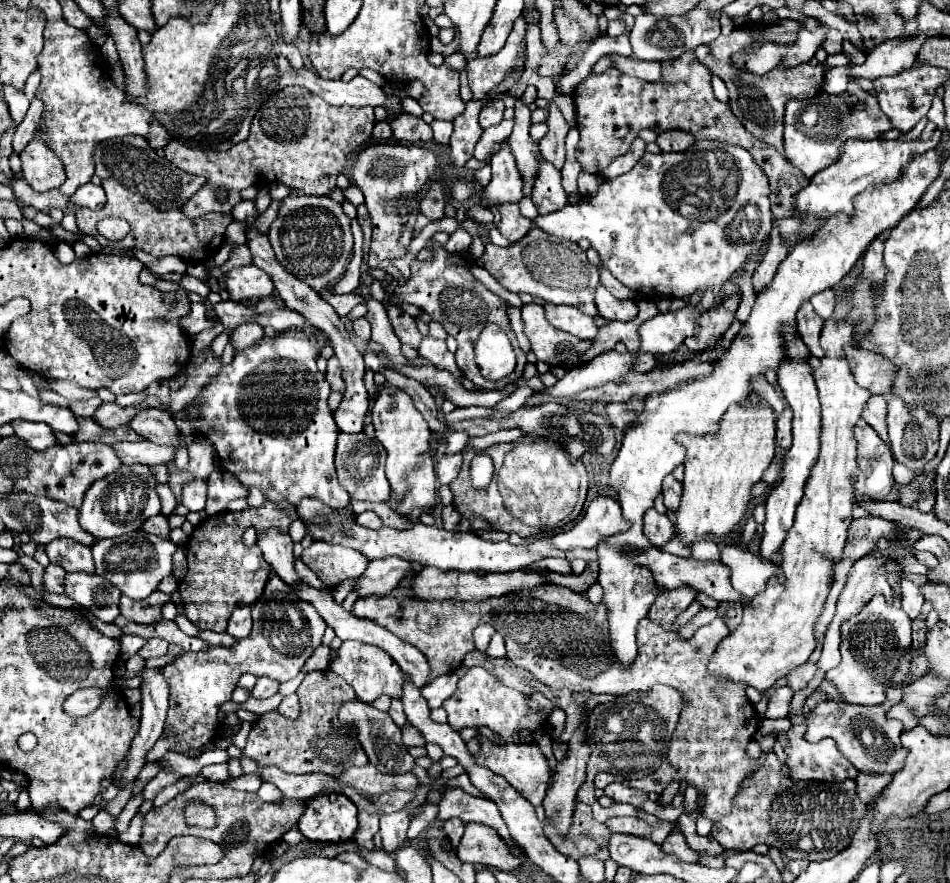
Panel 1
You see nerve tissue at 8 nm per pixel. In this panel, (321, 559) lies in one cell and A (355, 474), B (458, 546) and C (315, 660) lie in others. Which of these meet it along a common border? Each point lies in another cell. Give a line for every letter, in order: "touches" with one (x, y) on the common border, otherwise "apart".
A: apart
B: touches (344, 545)
C: apart

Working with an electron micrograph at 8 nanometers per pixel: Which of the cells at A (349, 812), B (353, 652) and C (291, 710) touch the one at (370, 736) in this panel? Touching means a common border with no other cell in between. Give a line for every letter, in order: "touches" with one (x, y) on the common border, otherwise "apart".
A: apart
B: touches (363, 700)
C: apart

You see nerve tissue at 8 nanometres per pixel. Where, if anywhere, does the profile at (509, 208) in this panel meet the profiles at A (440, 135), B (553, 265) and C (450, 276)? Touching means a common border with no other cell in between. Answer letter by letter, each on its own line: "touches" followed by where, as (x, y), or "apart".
A: apart
B: touches (523, 234)
C: apart

